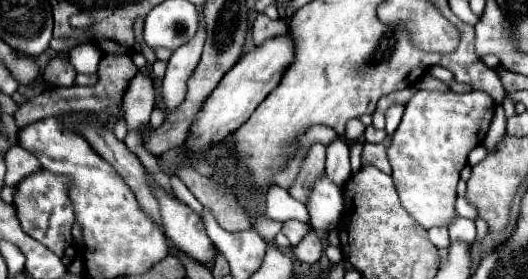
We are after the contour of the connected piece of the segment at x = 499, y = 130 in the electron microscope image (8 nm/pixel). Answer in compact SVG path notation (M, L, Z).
M497 105L495 107L495 115L493 115L493 121L491 121L491 127L487 131L487 137L483 139L483 147L491 153L495 151L495 147L501 143L505 135L505 115L503 115L503 107Z

